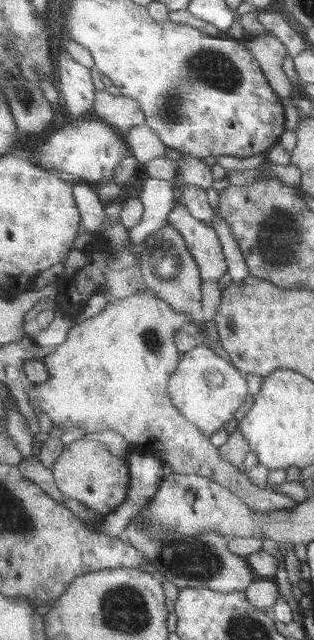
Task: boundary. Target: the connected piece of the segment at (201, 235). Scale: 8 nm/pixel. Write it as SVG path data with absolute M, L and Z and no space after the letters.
M182 202L174 206L169 222L182 233L184 240L187 241L192 256L195 256L199 264L204 281L217 282L226 272L229 272L223 244L213 226L192 216Z

